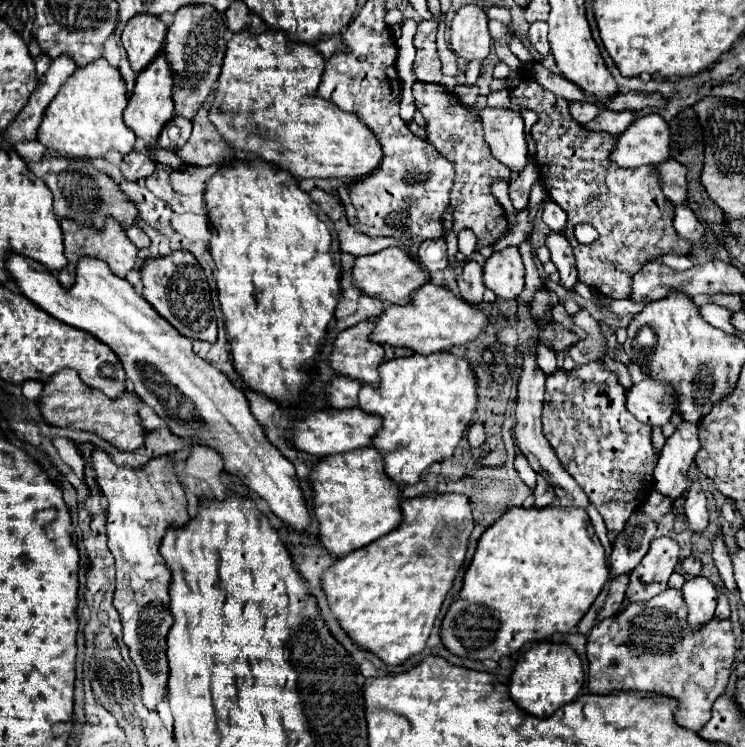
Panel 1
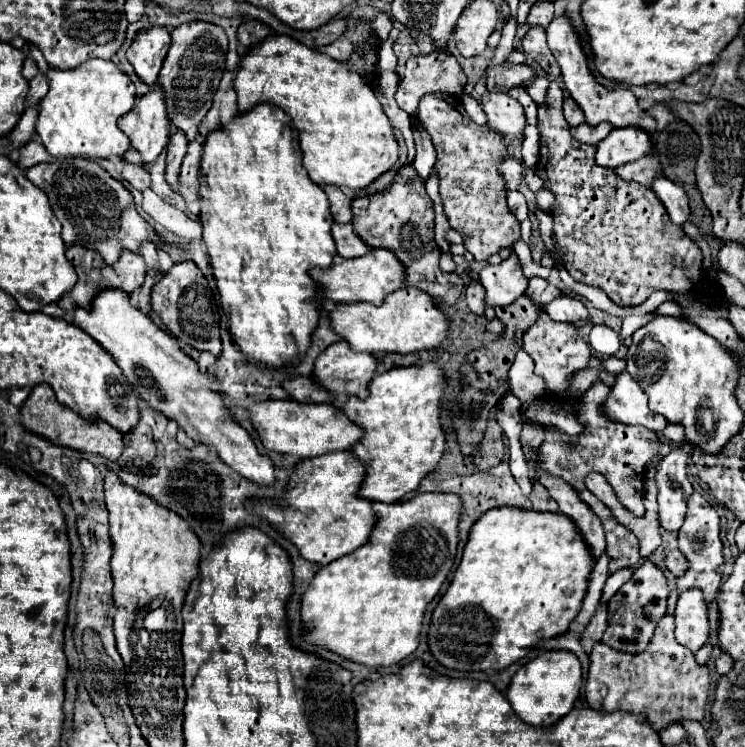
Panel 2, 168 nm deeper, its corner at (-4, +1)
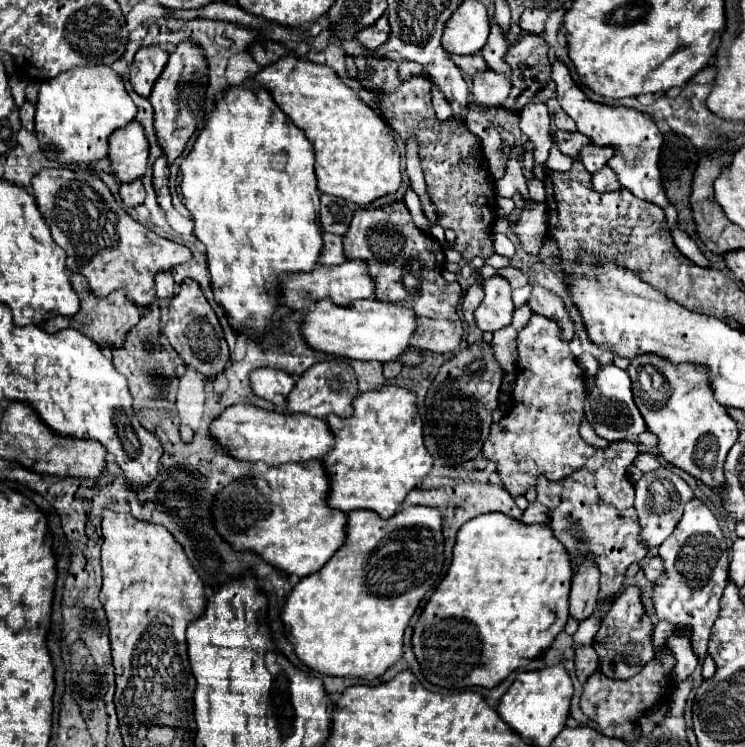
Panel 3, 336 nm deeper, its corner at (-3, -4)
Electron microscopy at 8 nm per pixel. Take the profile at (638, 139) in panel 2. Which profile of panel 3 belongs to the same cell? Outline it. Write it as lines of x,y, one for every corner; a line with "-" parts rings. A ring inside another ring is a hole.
587,144
579,152
579,158
589,172
601,170
609,162
609,156
613,156
613,148
597,148
593,144

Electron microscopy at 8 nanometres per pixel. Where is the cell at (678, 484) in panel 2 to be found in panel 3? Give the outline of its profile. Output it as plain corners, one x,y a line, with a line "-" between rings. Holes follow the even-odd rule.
657,468
643,474
643,478
635,484
635,512
637,520
641,522
641,544
645,544
647,550
653,550
665,542
665,538
675,530
677,522
681,520
683,506
691,498
693,490
687,486
683,478
679,478
671,470

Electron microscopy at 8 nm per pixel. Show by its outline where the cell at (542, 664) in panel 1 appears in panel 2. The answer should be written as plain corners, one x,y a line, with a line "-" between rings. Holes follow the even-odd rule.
544,651
516,671
508,687
508,701
514,713
528,725
544,727
556,723
572,707
582,687
582,665
572,651

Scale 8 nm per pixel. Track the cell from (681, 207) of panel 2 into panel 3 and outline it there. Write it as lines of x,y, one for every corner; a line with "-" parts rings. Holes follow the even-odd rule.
559,60
553,64
551,76
557,84
557,100
559,100
561,108
575,120
577,130
581,134
589,136
591,144
595,144
595,146
617,148
613,158
609,160
609,168
613,168
613,172
617,174
619,184
623,188
631,190
637,198
665,208
669,204
669,200
665,196
661,176
659,176
659,150
661,150
661,144
663,144
663,136
661,136
657,124
651,118
647,118
645,114
641,114
633,108
607,106
607,104
591,102
583,94
583,90
573,82
567,66
561,64

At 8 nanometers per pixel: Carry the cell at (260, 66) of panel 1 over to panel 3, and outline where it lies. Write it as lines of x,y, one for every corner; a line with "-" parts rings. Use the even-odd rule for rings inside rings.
289,54
265,66
255,80
267,86
275,104
297,124
297,128
303,128
305,136
311,140
317,158
315,174
319,192
367,206
399,190
403,182
399,164
401,152
391,128
371,106
361,102
329,66

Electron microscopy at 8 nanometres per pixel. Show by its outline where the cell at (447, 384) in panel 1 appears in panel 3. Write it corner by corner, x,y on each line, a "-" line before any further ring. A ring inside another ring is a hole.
383,386
379,390
371,390
365,394
359,394
353,400
353,416
351,418
337,418
337,416
327,416
325,422
329,424
329,430
333,432
335,446
323,456
323,466
325,472
331,480
331,488
327,494
327,504
335,510
341,512
351,512
351,510
371,510
379,514
381,518
391,518
399,508
405,496
417,486
419,480
423,480
431,466
433,458
423,446
423,424
417,414
415,406
415,394
409,392
407,388
401,386

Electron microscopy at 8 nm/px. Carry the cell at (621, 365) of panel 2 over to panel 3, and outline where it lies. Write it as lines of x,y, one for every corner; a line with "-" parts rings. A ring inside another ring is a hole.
581,354
579,358
577,358
577,362
581,364
581,370
585,372
585,374
589,374
589,376
595,376
597,374
597,370
599,370
599,362
595,360
595,356
591,356
591,354

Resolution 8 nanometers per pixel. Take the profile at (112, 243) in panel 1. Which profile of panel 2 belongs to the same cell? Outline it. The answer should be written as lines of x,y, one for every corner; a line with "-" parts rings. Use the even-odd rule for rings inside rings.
70,245
66,247
66,257
74,263
76,267
76,273
78,273
78,283
66,293
62,295
62,299
58,301
58,307
64,309
64,311
72,311
72,307
90,307
90,293
98,291
98,289
106,289
106,287
118,287
118,289
124,289
126,293
132,293
134,289
138,289
144,281
144,275
146,275
146,263
142,259
142,255
138,253
132,253
132,251
122,251
120,259
114,263
114,265
108,265
108,263
102,263
102,257
98,255
98,251
90,251
82,245

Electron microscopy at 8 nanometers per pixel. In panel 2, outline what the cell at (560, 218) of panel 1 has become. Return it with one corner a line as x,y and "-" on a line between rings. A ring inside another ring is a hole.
540,189
536,193
536,201
538,201
538,207
546,213
550,213
554,209
554,193
550,193
548,189

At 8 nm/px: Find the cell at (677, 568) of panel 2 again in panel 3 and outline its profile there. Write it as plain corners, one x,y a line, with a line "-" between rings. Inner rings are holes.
651,556
651,558
647,558
647,560
641,562
641,570
643,570
643,574
645,574
647,580
655,582
663,574
663,562
661,562
659,556

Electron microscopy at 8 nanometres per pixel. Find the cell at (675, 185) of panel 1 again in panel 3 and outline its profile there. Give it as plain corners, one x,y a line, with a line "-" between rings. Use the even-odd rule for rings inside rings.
605,166
595,174
591,174
591,188
597,192
613,192
613,190
619,190
621,184
617,182
615,172
609,166

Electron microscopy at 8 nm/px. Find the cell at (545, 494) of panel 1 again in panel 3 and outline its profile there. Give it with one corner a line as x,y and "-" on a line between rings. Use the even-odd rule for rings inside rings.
535,502
535,504
527,506
527,510
521,516
521,522
525,522
525,524
543,524
545,518
547,518
547,508
543,504

